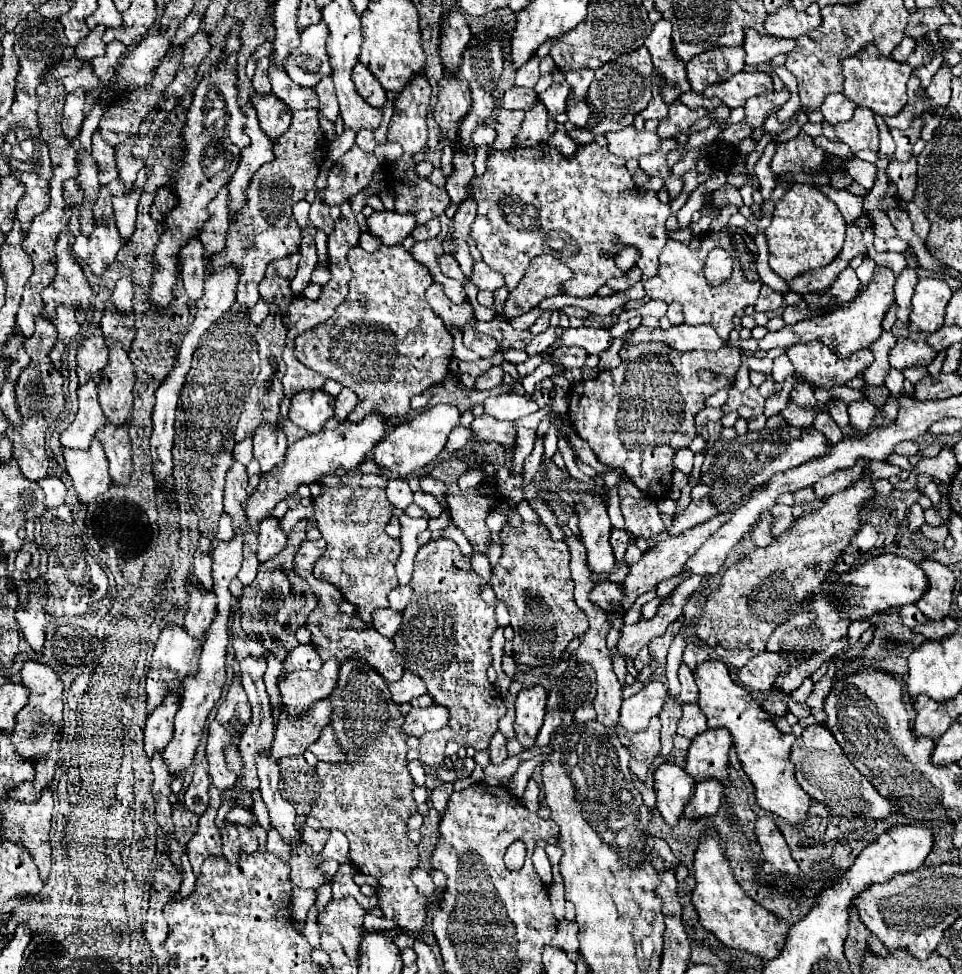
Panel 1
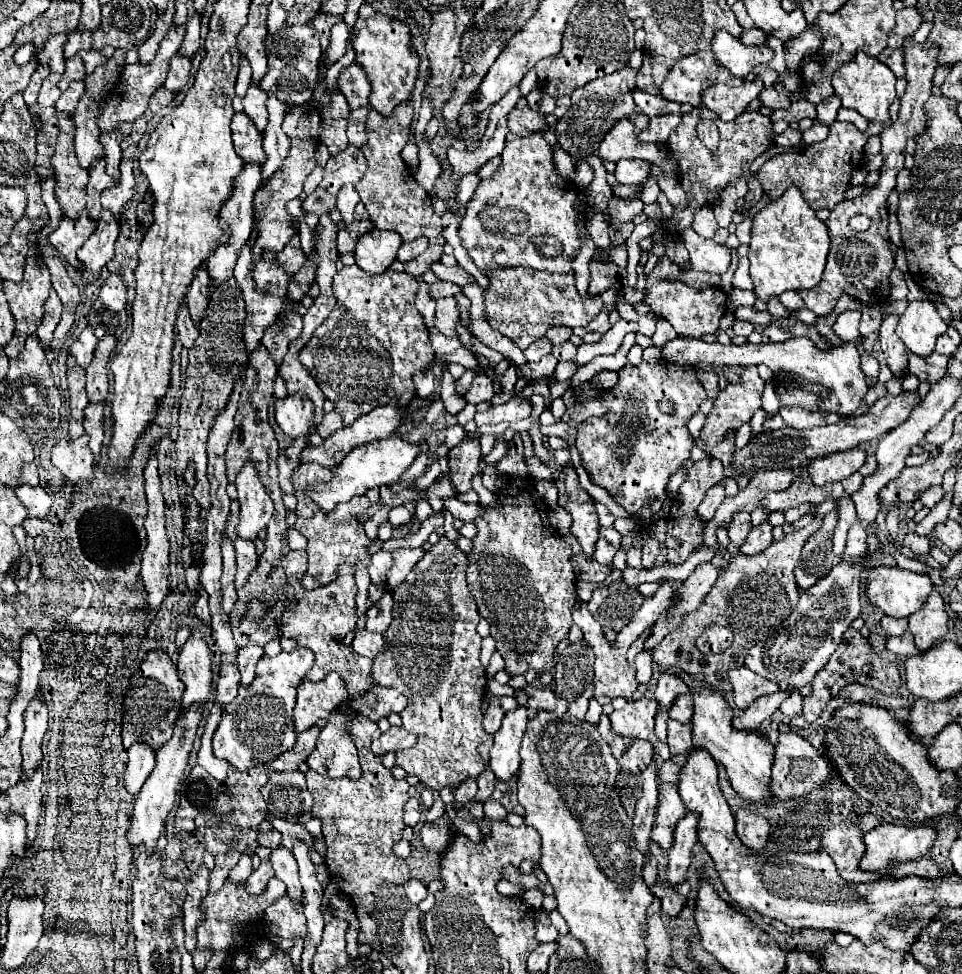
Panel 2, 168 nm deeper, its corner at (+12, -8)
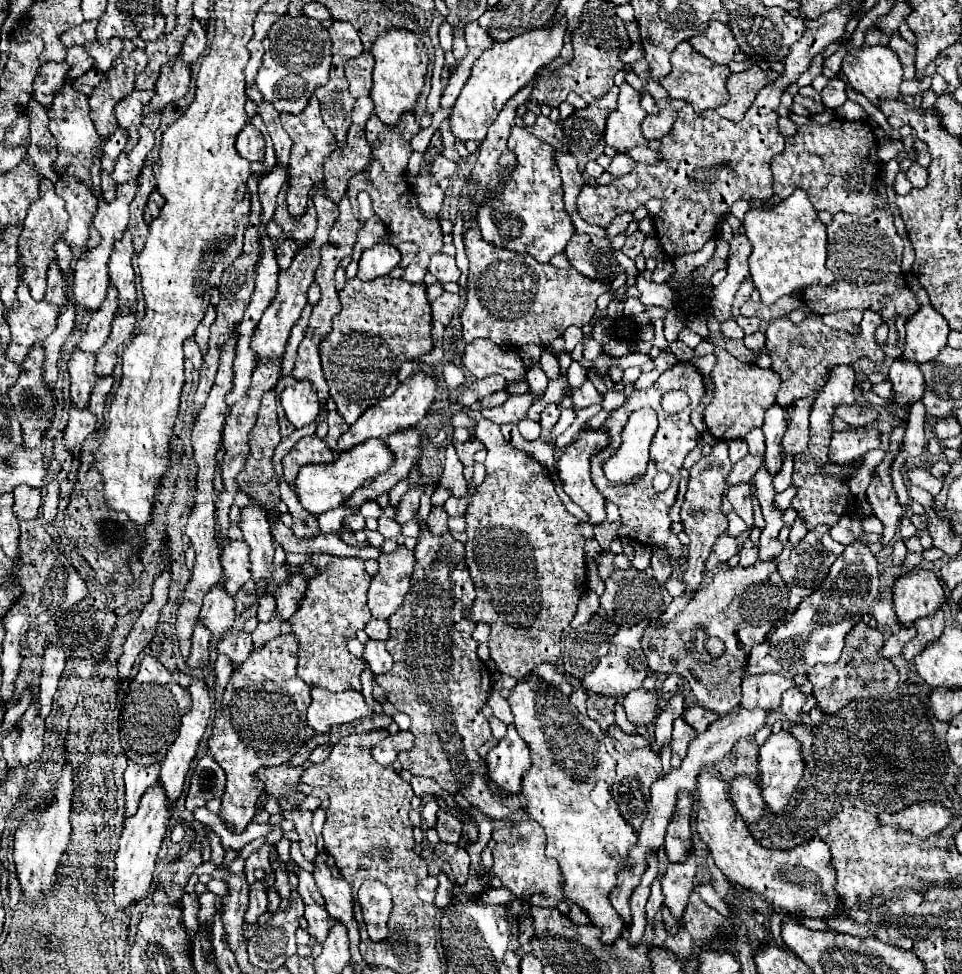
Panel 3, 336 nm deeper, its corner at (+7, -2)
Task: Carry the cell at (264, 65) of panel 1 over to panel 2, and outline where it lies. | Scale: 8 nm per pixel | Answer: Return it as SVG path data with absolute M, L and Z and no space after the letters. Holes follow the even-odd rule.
M255 84L249 86L245 98L243 98L243 108L245 114L251 118L251 122L265 132L265 124L267 124L267 94L261 92Z

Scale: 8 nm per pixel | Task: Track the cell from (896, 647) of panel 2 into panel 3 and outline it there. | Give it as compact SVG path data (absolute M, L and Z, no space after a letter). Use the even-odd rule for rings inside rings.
M892 634L882 647L882 656L888 660L892 657L900 655L902 652L902 644L898 642L898 634Z

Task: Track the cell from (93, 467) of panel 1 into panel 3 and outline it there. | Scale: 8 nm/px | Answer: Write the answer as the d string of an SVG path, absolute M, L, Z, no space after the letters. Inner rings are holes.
M70 408L70 420L68 426L64 430L64 442L66 448L72 456L78 456L82 450L82 444L88 436L92 436L96 432L96 418L94 414L90 414L88 410L78 410L78 408Z

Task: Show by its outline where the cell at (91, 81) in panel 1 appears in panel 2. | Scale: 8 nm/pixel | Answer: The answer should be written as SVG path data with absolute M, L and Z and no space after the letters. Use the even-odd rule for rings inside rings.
M73 56L67 60L65 64L65 72L63 72L63 78L59 82L59 88L61 90L67 90L69 82L71 80L83 80L85 78L85 66L83 66L83 60L81 56Z

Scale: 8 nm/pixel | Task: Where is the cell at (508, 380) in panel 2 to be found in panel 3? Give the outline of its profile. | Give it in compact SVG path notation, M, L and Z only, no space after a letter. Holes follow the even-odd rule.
M502 390L502 392L494 392L494 394L486 396L486 398L480 402L480 408L482 408L482 406L486 406L486 408L492 408L492 406L504 404L504 402L508 400L508 396L510 396L510 394L506 394L506 390Z

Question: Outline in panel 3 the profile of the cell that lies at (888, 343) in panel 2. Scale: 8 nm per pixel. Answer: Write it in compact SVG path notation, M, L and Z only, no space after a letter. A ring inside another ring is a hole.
M904 356L894 358L894 362L892 362L890 370L888 370L888 378L894 384L896 402L900 406L914 404L916 400L922 398L922 394L924 394L924 378L922 378L922 372L920 372L916 362L906 360Z

